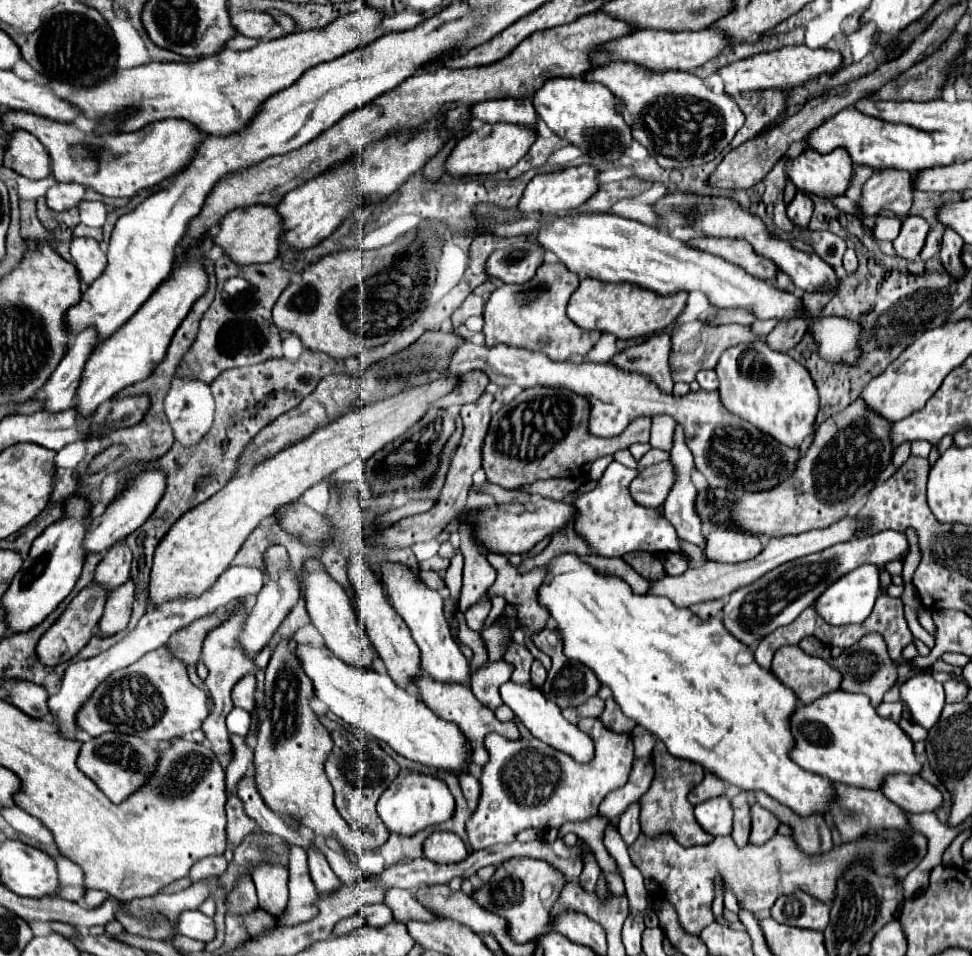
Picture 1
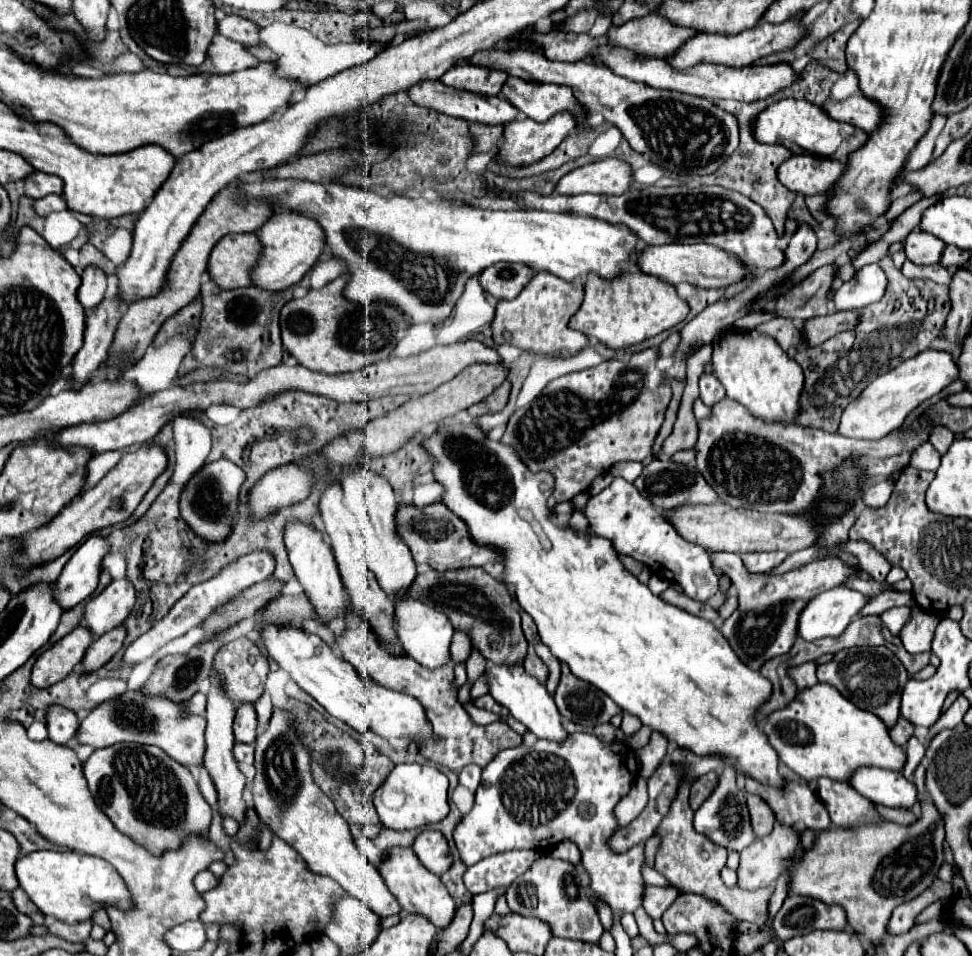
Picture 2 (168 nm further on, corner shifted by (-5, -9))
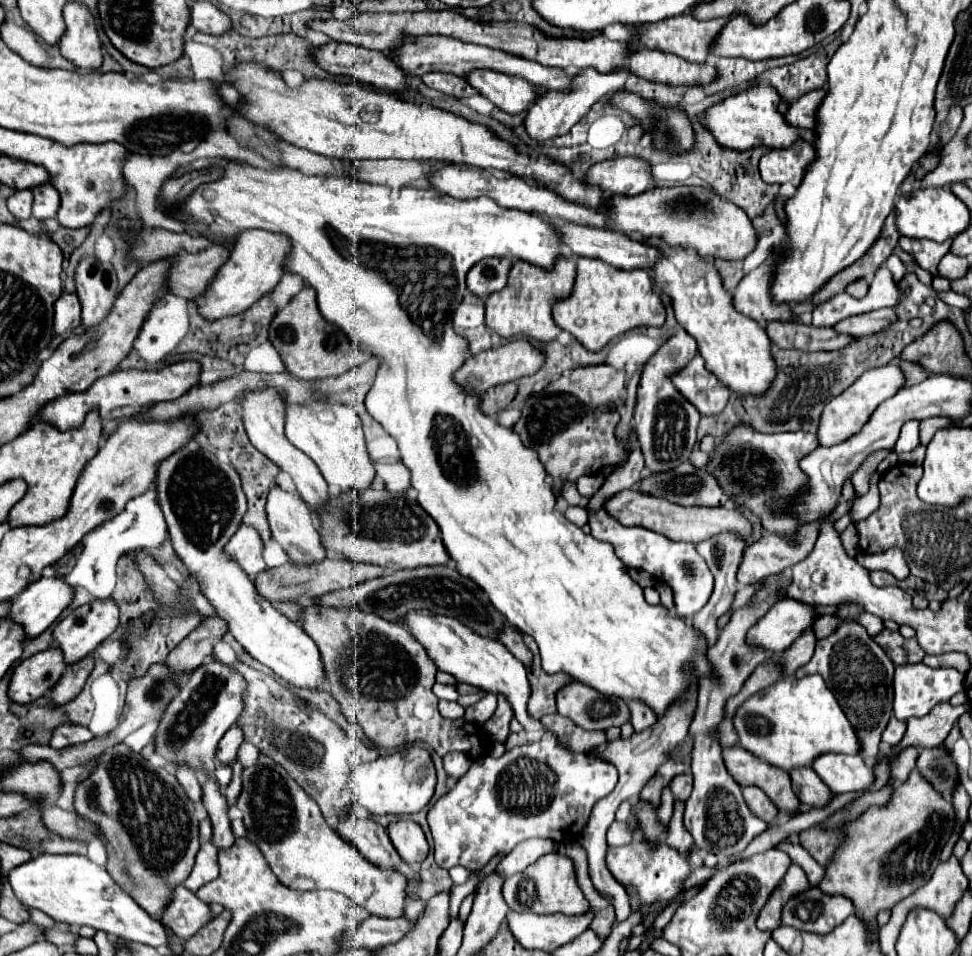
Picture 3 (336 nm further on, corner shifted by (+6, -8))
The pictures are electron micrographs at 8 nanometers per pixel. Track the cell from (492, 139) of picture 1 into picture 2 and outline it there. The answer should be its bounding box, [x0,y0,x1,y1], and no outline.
[500,110,578,166]

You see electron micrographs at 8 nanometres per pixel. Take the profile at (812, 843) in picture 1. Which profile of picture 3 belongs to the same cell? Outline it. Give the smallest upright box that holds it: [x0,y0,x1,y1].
[723,747,801,815]

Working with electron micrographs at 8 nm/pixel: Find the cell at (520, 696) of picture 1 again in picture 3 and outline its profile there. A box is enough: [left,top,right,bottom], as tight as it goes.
[405,609,543,731]

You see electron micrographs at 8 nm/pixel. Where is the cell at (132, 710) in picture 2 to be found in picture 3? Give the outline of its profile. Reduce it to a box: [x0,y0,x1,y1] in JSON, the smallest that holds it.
[177,765,201,803]

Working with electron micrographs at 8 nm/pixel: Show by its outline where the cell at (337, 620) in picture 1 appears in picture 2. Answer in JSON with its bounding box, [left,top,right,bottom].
[284,520,346,624]

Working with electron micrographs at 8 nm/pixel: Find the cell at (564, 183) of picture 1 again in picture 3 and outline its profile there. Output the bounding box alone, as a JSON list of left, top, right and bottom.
[583,157,653,195]

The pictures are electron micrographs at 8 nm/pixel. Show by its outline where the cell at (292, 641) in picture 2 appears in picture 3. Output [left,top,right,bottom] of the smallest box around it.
[157,449,329,691]

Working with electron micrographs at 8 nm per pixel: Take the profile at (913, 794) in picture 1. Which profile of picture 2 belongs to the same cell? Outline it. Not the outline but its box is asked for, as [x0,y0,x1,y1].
[848,766,918,808]

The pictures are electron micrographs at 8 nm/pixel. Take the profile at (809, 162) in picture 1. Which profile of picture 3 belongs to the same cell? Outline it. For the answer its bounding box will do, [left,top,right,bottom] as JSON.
[759,141,815,187]

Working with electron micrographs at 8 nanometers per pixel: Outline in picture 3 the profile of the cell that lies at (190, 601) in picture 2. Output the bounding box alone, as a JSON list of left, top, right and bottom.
[225,525,265,579]

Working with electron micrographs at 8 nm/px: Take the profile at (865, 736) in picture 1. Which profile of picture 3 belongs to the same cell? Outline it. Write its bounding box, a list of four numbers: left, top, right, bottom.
[733,675,861,771]

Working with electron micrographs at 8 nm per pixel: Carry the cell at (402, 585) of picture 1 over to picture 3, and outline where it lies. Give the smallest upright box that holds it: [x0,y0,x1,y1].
[285,399,375,495]

